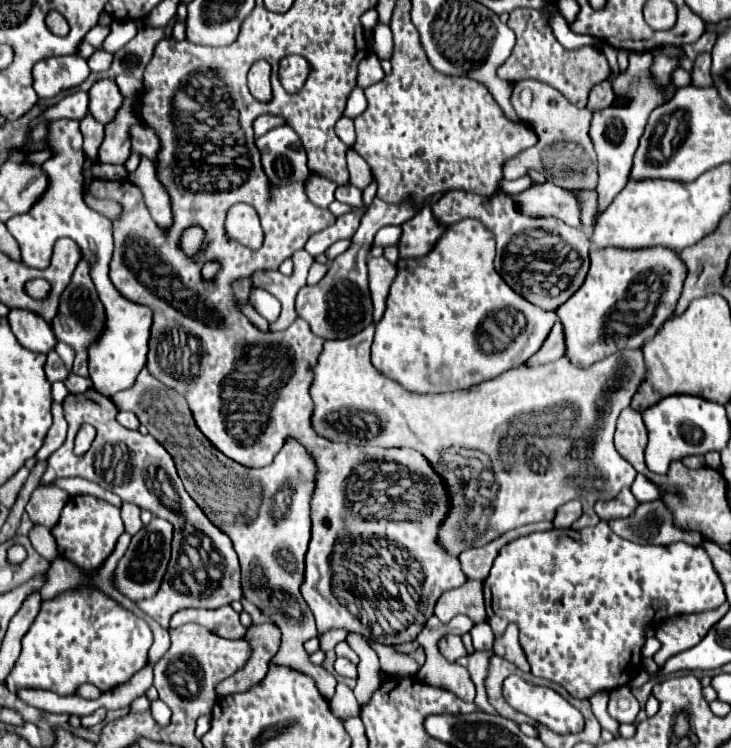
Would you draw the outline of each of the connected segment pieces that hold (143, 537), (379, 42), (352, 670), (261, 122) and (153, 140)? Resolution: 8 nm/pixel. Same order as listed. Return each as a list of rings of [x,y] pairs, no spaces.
[[[154,517],[146,527],[142,527],[132,537],[128,551],[124,553],[114,571],[114,587],[130,599],[150,597],[152,593],[156,593],[156,587],[160,587],[160,581],[164,577],[170,559],[170,541],[172,541],[172,525],[164,519]]]
[[[378,22],[376,27],[374,27],[374,53],[378,55],[378,59],[388,59],[390,57],[390,49],[392,49],[390,27]]]
[[[338,657],[336,663],[334,663],[334,669],[336,673],[344,675],[344,677],[356,677],[356,665],[344,657]]]
[[[262,115],[254,121],[254,131],[256,131],[256,137],[264,135],[266,131],[274,129],[274,127],[280,127],[280,125],[286,125],[286,121],[282,117],[276,117],[276,115]]]
[[[136,121],[132,127],[130,127],[130,141],[132,141],[132,149],[138,151],[138,153],[144,153],[146,157],[152,157],[156,159],[156,153],[160,149],[160,143],[158,143],[158,137],[146,129],[140,121]]]

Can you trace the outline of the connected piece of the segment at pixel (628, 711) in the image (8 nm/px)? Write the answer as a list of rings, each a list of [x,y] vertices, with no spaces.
[[[620,687],[620,689],[614,689],[610,693],[608,713],[618,723],[634,723],[638,711],[640,711],[638,701],[634,697],[630,697],[630,689],[628,687]]]

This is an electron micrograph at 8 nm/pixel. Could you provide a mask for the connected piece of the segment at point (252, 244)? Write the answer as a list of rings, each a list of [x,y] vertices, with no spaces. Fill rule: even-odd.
[[[238,203],[228,211],[226,231],[230,237],[240,241],[250,249],[258,249],[262,245],[262,229],[256,217],[256,211],[250,205]]]

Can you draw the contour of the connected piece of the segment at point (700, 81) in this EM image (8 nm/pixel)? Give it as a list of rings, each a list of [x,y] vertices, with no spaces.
[[[700,53],[694,61],[694,69],[690,73],[692,85],[696,87],[710,87],[712,75],[710,75],[710,53]]]

